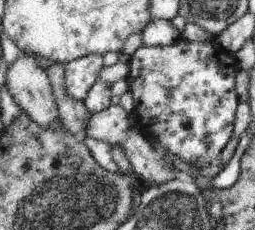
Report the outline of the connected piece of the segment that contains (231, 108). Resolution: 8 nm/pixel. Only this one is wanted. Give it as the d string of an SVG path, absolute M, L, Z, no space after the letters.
M180 37L172 45L139 47L128 62L127 80L134 99L136 127L157 136L164 151L188 165L209 166L228 145L238 107L238 61L216 39L193 42Z

